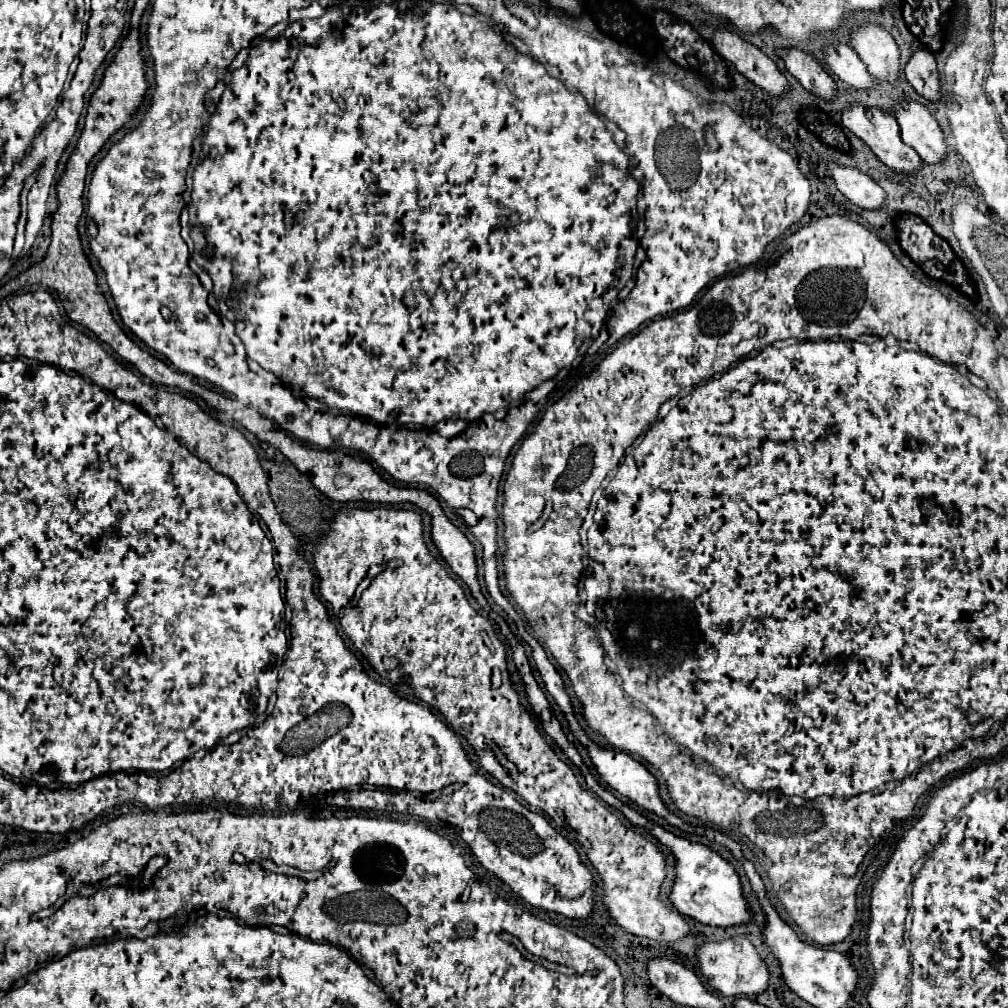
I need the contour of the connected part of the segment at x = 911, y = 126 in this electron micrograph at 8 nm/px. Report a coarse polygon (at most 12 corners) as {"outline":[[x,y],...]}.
{"outline":[[896,104],[902,140],[926,164],[948,156],[946,138],[926,106]]}

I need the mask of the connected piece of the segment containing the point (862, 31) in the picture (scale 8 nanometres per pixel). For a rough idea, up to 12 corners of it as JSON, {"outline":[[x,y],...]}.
{"outline":[[866,24],[852,34],[878,82],[904,78],[900,50],[888,30]]}

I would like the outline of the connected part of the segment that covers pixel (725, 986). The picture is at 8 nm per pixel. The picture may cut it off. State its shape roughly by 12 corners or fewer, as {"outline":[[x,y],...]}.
{"outline":[[748,938],[698,948],[700,970],[726,998],[758,996],[770,970]]}

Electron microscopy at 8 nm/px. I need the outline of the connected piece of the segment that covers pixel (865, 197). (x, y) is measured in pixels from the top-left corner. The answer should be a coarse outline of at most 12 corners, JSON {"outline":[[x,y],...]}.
{"outline":[[828,166],[836,188],[862,210],[880,210],[886,192],[864,172]]}

